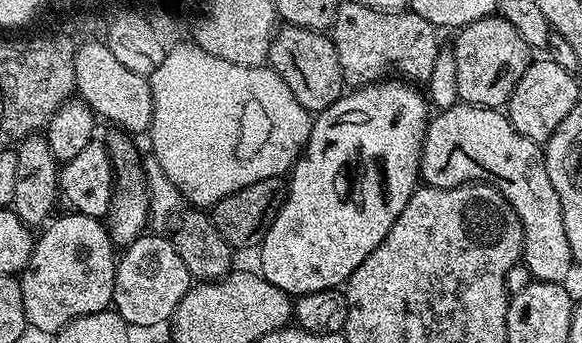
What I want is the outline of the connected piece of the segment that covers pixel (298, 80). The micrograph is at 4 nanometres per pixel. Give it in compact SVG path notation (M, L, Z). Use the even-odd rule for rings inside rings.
M284 24L272 37L267 63L290 86L294 98L310 113L326 110L346 91L342 66L338 62L338 50L331 35Z

